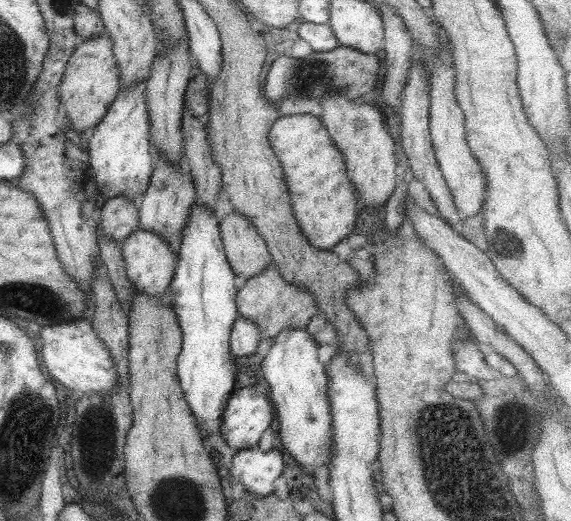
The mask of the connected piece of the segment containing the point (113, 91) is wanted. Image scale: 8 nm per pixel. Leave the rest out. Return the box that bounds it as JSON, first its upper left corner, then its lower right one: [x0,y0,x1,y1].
[57,33,119,134]

